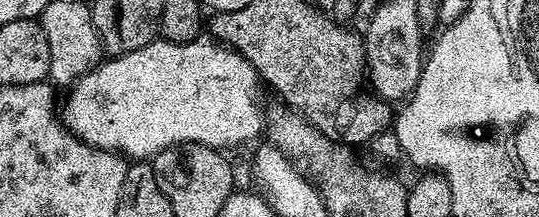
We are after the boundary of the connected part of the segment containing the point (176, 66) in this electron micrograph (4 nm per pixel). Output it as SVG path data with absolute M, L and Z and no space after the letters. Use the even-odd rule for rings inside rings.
M154 39L148 45L139 47L135 51L113 55L102 60L96 69L92 69L90 73L80 77L68 90L69 102L66 105L64 102L59 116L69 132L75 134L80 141L85 141L97 149L107 149L111 153L124 155L129 159L151 159L159 151L183 143L199 143L212 149L230 151L229 149L235 148L236 145L245 145L248 141L255 140L257 136L262 136L267 113L264 108L261 110L261 88L263 89L263 82L257 76L257 68L240 53L212 39L198 39L196 41L184 41L183 43Z

